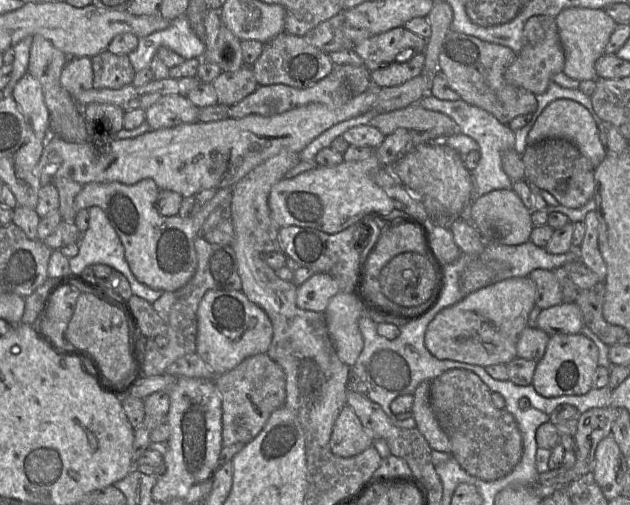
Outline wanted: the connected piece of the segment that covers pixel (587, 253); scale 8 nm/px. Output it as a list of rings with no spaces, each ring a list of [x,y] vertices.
[[[596,210],[589,211],[586,214],[584,224],[585,234],[577,250],[578,257],[598,276],[599,281],[604,282],[607,275],[607,267],[598,246],[599,219]]]

